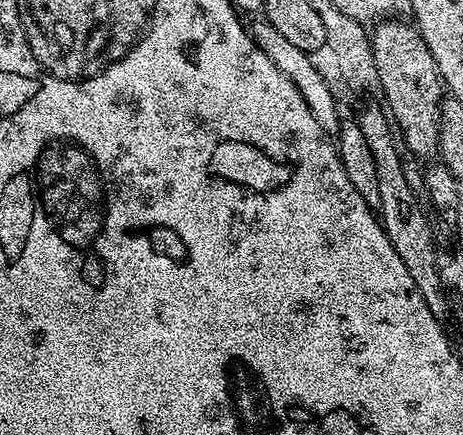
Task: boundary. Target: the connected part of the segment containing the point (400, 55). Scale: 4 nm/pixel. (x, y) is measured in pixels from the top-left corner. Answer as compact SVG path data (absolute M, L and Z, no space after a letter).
M401 17L381 20L372 28L371 40L378 70L377 86L380 93L385 94L384 106L391 114L404 150L409 150L408 154L413 157L436 156L440 145L443 84L435 57L431 57L431 49L427 49L427 41L423 41L412 22Z

